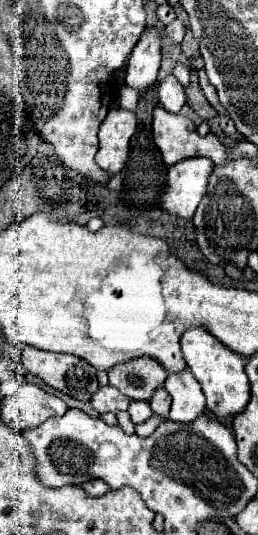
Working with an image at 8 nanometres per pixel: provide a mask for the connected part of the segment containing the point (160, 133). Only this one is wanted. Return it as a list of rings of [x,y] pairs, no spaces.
[[[160,105],[154,111],[152,137],[166,167],[190,157],[208,157],[218,165],[232,159],[230,155],[226,155],[226,149],[216,139],[216,135],[210,133],[206,137],[200,137],[188,117],[172,115]]]

